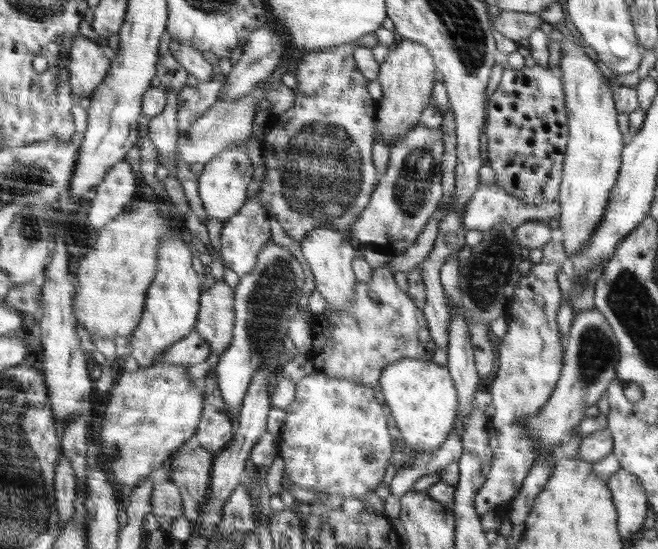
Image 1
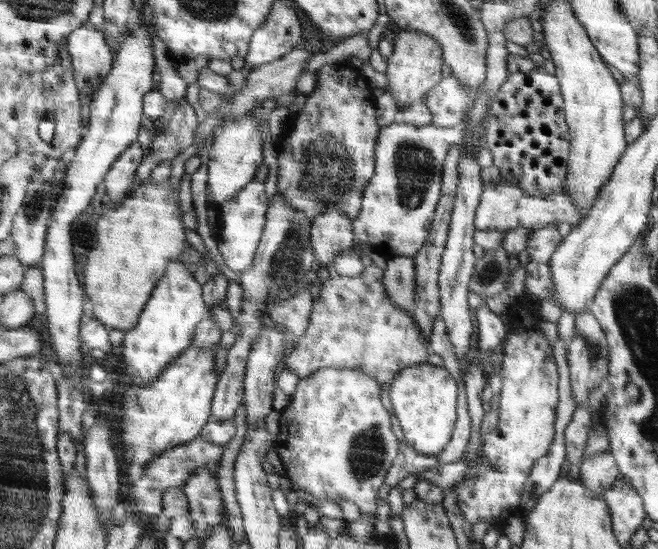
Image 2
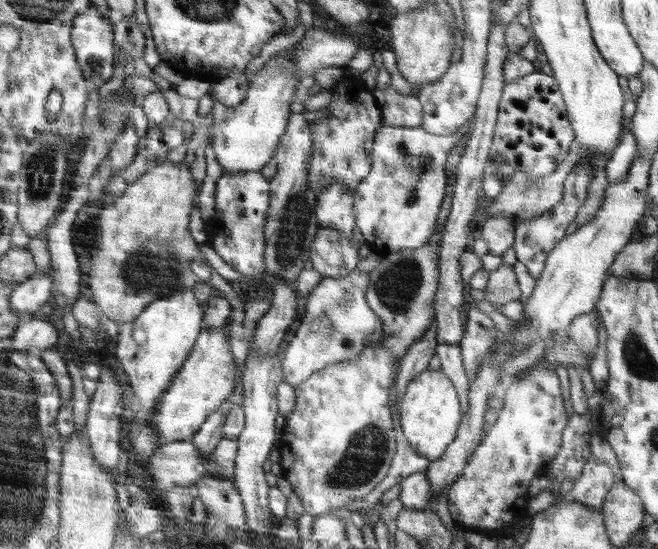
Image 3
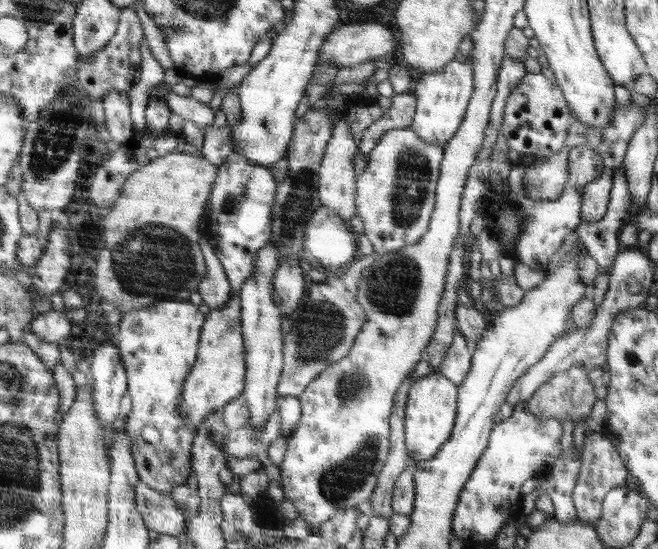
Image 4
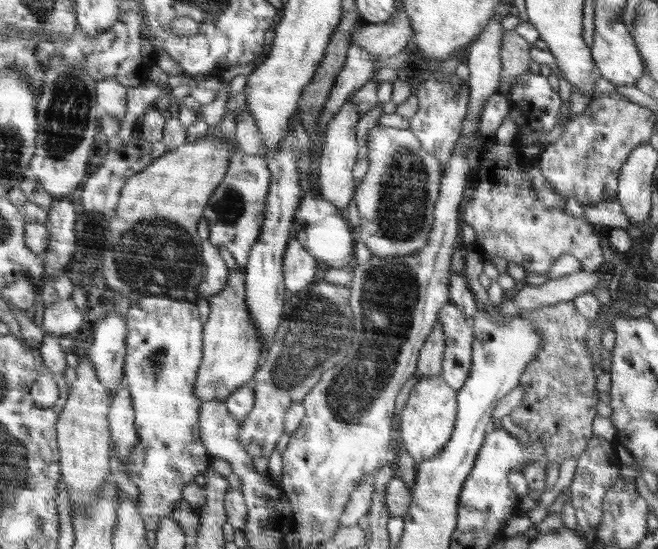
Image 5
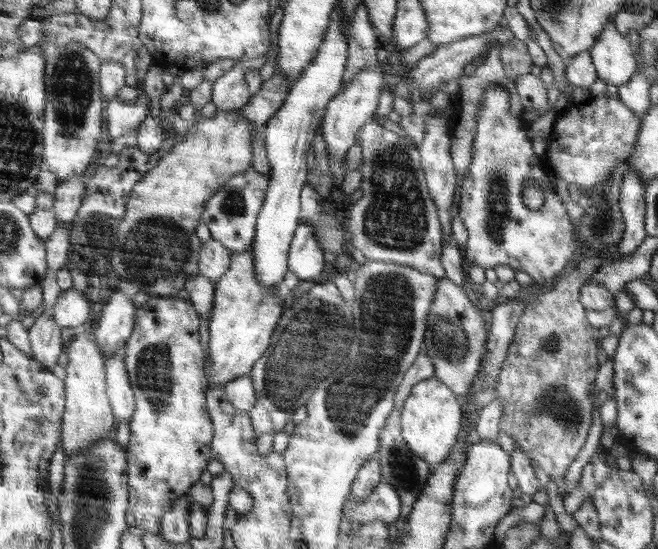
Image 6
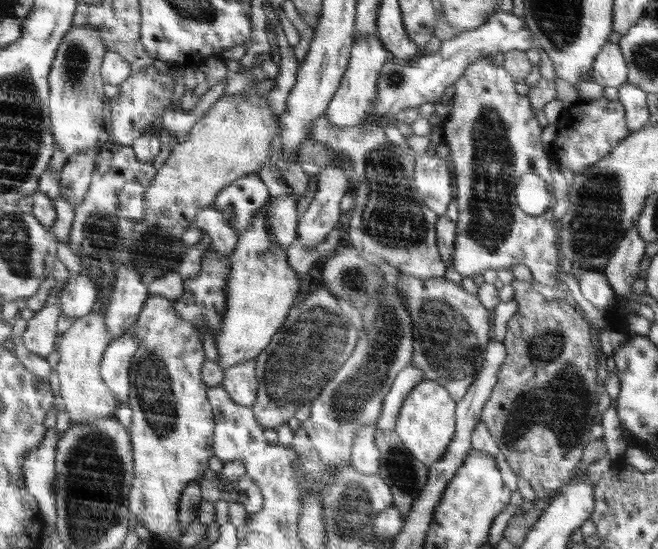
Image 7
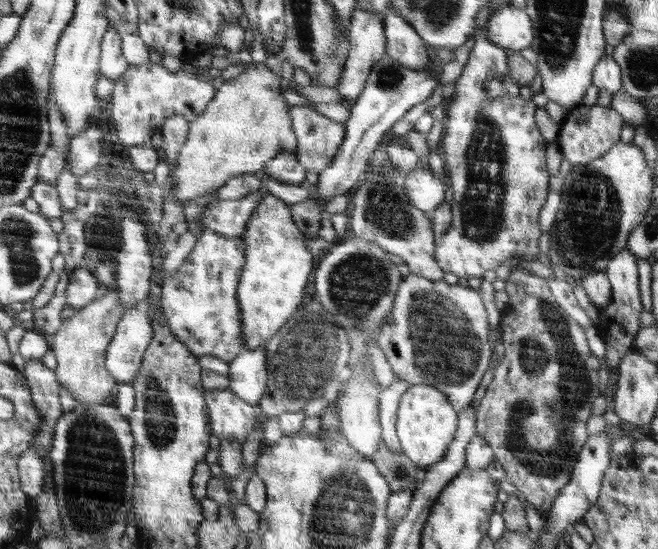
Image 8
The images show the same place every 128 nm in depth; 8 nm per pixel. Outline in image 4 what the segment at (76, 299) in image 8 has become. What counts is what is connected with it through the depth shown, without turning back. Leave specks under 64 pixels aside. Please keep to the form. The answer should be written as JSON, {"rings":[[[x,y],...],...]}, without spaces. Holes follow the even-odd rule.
{"rings":[[[51,310],[47,313],[37,315],[35,321],[30,325],[36,336],[40,336],[46,342],[56,342],[61,344],[69,338],[74,329],[74,323],[69,314]]]}

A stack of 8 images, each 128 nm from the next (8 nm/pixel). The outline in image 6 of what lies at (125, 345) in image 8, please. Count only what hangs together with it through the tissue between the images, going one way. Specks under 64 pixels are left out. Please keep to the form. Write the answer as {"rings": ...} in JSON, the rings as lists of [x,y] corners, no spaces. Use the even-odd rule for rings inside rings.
{"rings":[[[123,349],[106,361],[106,383],[115,419],[120,423],[130,422],[135,410],[135,398],[124,365]]]}

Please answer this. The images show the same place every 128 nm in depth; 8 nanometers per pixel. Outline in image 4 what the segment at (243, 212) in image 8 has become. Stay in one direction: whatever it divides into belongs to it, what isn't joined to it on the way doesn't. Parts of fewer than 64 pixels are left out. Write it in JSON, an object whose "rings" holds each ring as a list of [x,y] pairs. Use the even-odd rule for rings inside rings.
{"rings":[[[207,237],[200,241],[208,274],[195,292],[200,294],[204,305],[210,310],[222,310],[222,306],[231,301],[231,284],[228,282],[227,274],[224,274],[223,263],[215,255],[209,241]]]}

